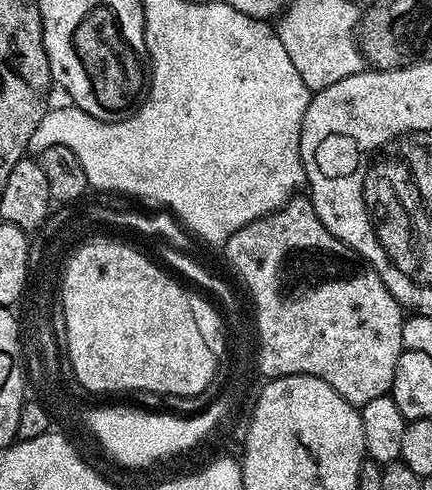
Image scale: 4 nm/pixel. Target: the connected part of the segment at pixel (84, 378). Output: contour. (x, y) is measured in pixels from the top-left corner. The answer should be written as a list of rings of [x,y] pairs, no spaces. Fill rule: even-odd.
[[[127,241],[122,247],[89,247],[78,253],[61,288],[67,355],[76,381],[87,391],[152,391],[186,397],[201,394],[216,376],[211,372],[211,354],[180,294],[181,286],[182,282],[171,280],[153,260],[146,259]]]

